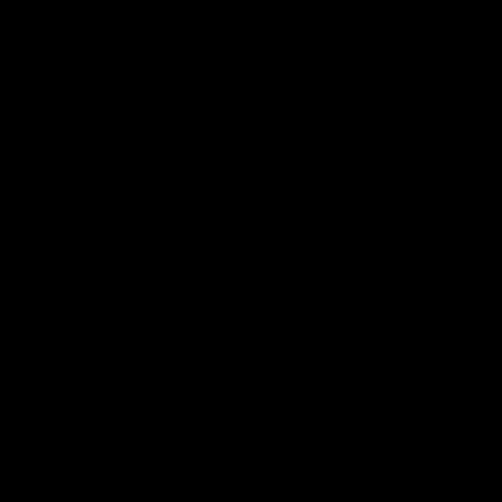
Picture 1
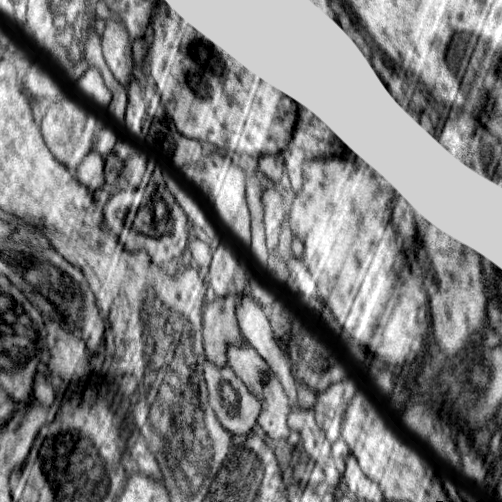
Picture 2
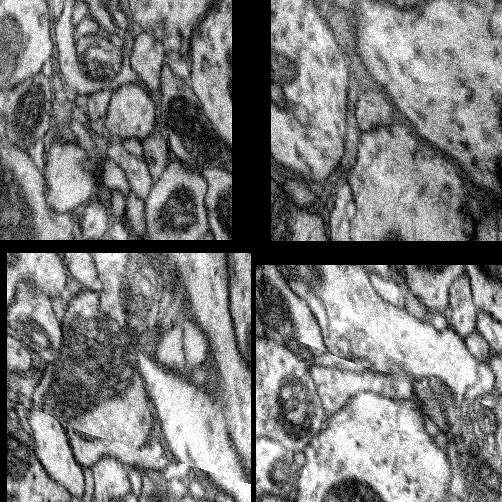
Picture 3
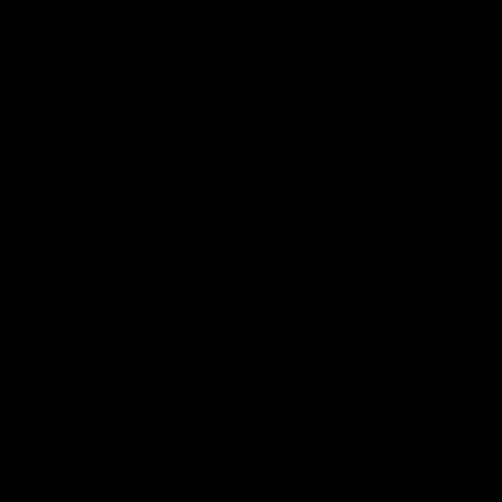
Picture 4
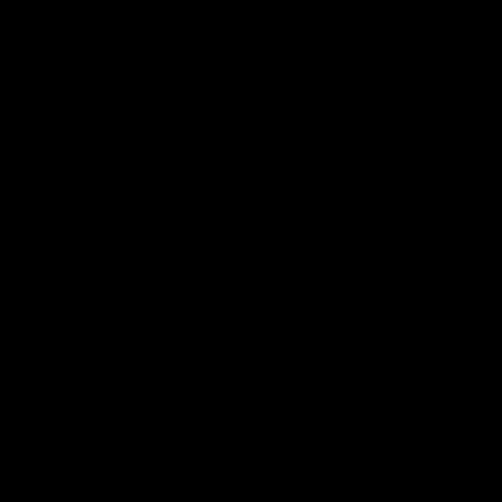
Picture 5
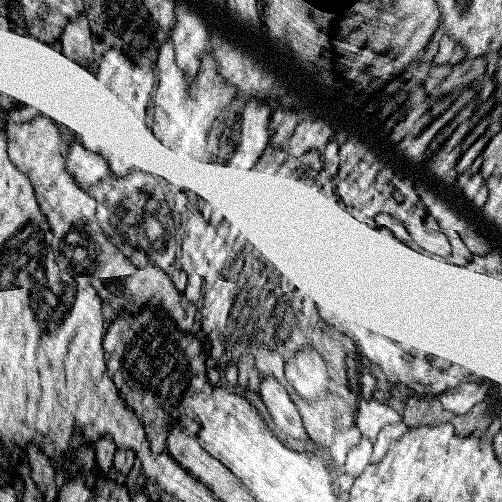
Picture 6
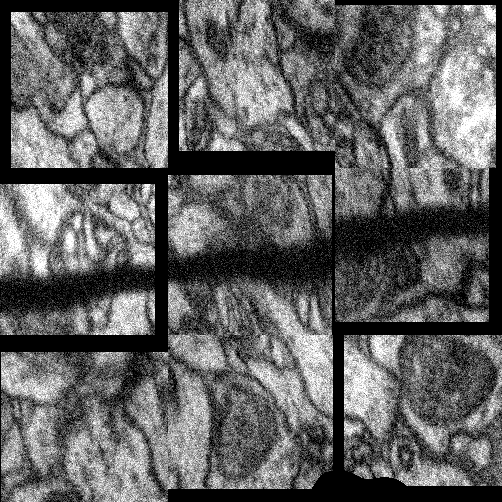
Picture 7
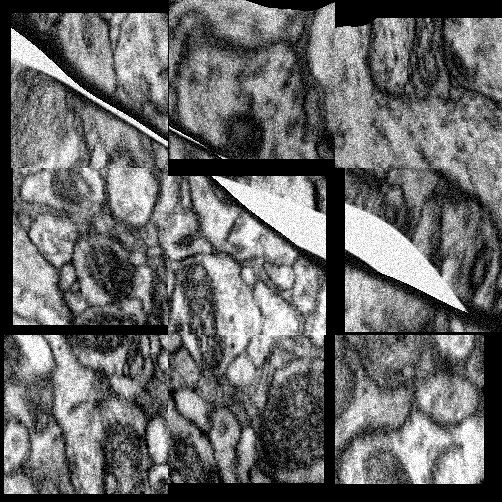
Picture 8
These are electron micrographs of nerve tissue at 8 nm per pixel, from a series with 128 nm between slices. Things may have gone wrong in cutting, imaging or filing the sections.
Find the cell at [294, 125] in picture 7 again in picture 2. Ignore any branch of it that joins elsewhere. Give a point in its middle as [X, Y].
[271, 165]

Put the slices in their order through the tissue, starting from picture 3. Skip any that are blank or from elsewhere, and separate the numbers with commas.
3, 2, 8, 7, 6

